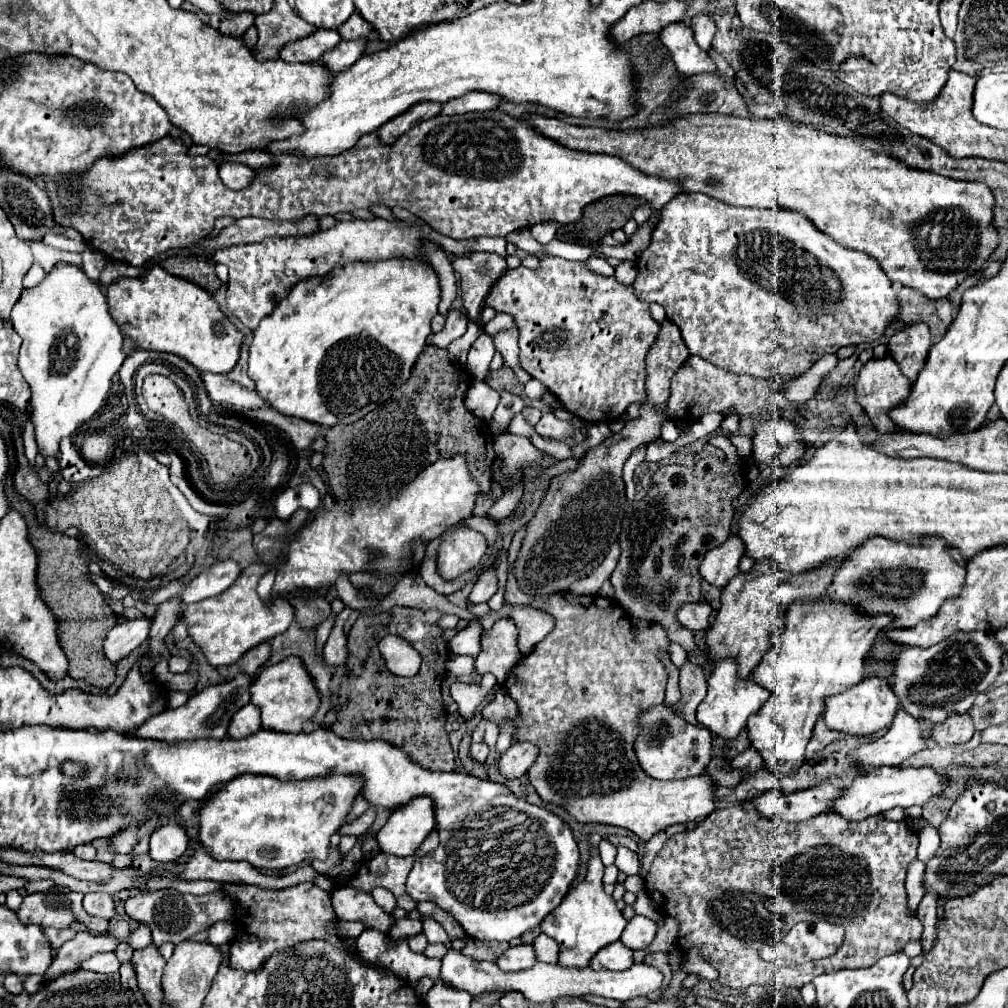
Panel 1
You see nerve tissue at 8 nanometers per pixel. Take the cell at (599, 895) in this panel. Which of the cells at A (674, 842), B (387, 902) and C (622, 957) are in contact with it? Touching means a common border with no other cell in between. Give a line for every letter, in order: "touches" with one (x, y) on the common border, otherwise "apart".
A: apart
B: apart
C: touches (600, 950)

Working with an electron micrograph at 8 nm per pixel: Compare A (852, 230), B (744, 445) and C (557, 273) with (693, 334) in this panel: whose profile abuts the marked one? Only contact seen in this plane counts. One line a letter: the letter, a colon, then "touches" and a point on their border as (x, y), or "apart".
A: touches (806, 219)
B: apart
C: touches (638, 296)

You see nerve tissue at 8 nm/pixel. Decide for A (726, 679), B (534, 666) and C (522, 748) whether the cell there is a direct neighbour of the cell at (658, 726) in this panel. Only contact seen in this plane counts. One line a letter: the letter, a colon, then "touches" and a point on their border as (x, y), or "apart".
A: touches (706, 729)
B: touches (638, 758)
C: apart

